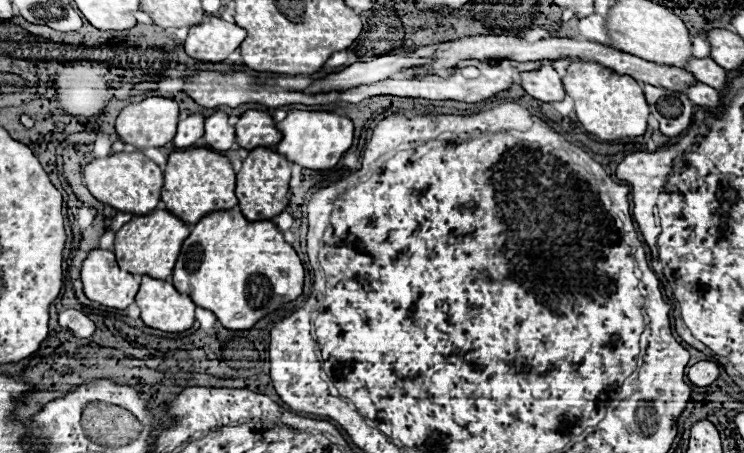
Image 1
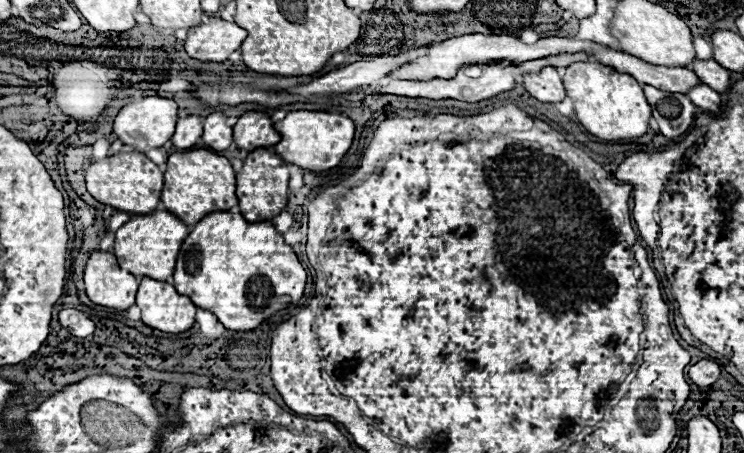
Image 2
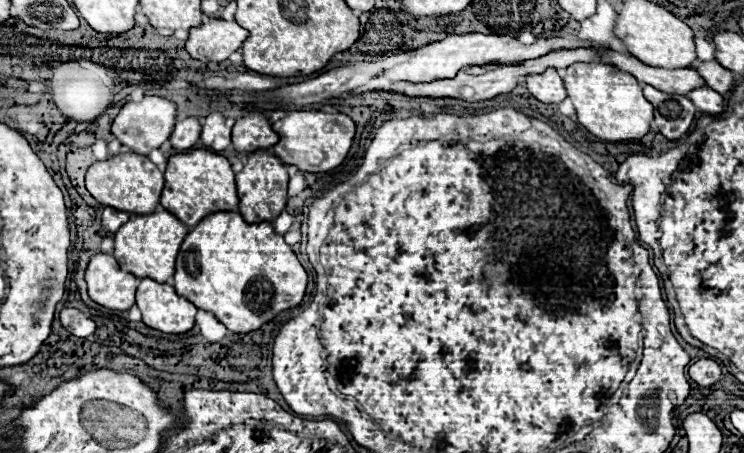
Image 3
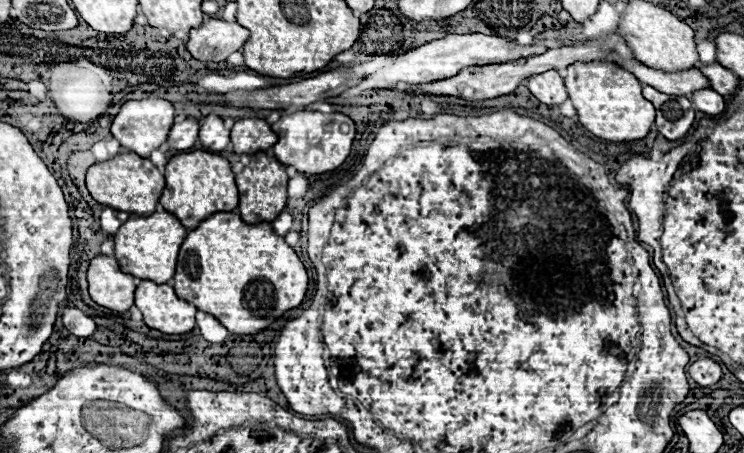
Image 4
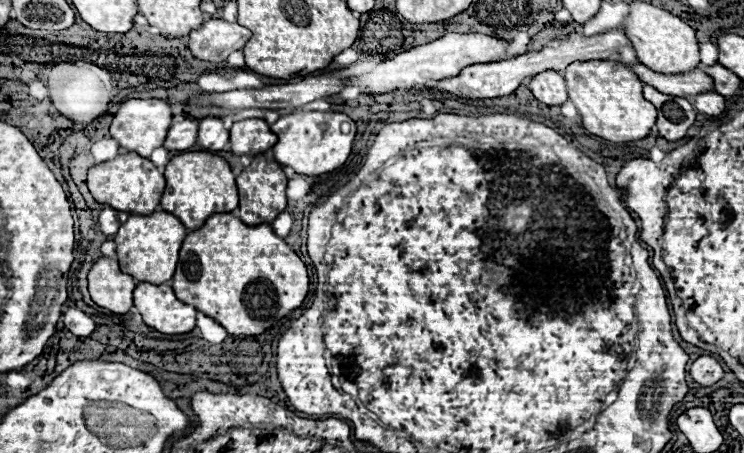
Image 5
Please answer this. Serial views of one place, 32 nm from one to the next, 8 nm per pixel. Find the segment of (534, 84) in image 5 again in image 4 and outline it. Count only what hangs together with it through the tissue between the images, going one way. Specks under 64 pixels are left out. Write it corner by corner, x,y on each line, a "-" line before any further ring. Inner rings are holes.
548,70
528,78
528,90
544,104
558,106
568,100
562,76
556,70

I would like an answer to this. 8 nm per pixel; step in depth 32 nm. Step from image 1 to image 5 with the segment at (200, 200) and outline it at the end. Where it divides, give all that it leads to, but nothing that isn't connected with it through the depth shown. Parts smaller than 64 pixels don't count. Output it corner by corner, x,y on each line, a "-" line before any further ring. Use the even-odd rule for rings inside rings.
184,152
174,156
166,170
166,190
162,196
162,208
174,214
188,230
198,230
212,214
232,212
238,208
238,190
234,182
234,174
228,162
220,156
208,152

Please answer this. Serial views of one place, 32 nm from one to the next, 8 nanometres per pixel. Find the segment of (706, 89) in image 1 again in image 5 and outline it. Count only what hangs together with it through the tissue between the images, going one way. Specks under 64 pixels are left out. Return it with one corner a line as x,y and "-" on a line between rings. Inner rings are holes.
704,92
696,96
696,110
706,116
720,116
726,110
726,98
716,92

